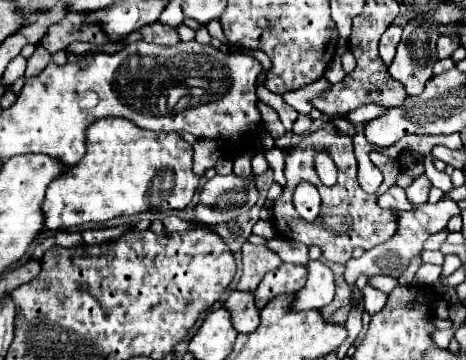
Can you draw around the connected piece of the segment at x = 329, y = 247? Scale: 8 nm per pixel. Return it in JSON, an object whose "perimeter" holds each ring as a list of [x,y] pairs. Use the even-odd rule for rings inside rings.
{"perimeter":[[[324,122],[322,128],[314,134],[304,136],[302,142],[298,142],[288,154],[286,154],[286,162],[284,162],[284,174],[286,174],[286,188],[284,192],[274,200],[272,206],[272,226],[276,230],[276,234],[284,240],[294,240],[294,242],[302,242],[306,246],[318,246],[322,250],[322,258],[328,262],[348,262],[352,258],[352,250],[356,246],[364,248],[365,251],[370,250],[378,245],[378,242],[386,242],[396,234],[396,222],[398,218],[392,210],[380,209],[376,204],[378,196],[382,192],[386,192],[390,186],[396,184],[396,176],[400,172],[400,162],[390,162],[390,158],[384,158],[378,152],[370,154],[372,164],[384,174],[384,182],[380,186],[380,190],[376,194],[366,194],[356,180],[356,158],[354,158],[354,150],[352,150],[352,138],[350,136],[342,136],[336,132],[336,128],[332,126],[332,122]],[[318,150],[328,150],[328,154],[334,158],[336,166],[338,166],[338,182],[328,188],[320,182],[316,170],[314,170],[314,154]],[[300,182],[310,182],[318,188],[320,192],[320,214],[316,216],[314,222],[306,222],[304,218],[300,218],[298,214],[292,214],[292,194],[296,190],[296,186]]]}

